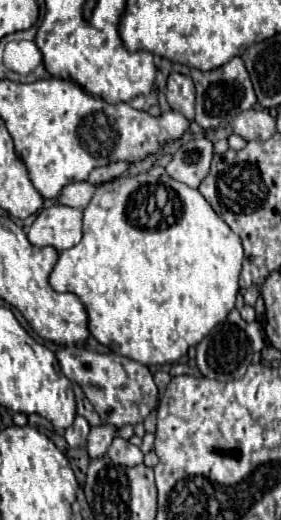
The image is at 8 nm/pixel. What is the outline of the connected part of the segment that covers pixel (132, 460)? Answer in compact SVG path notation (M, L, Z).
M113 438L113 444L109 446L107 454L115 464L123 464L123 466L137 466L143 462L143 452L123 438Z

